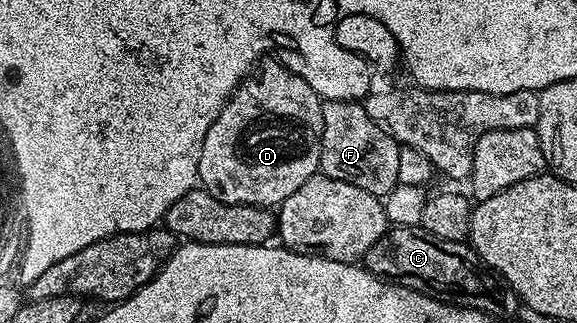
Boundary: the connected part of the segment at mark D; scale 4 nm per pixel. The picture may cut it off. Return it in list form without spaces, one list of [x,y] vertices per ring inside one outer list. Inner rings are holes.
[[[264,61],[258,67],[259,75],[257,70],[254,76],[240,82],[235,93],[223,105],[217,120],[213,120],[209,132],[205,132],[205,144],[201,144],[199,182],[202,189],[225,204],[275,208],[293,196],[293,192],[297,192],[305,180],[320,173],[324,99],[282,62],[270,61]]]

